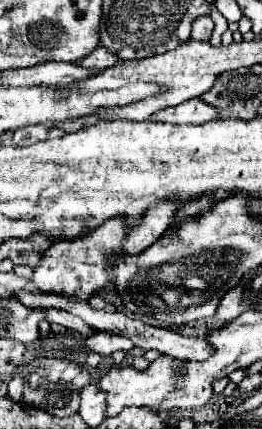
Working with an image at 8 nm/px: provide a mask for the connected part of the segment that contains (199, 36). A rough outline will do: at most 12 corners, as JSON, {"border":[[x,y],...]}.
{"border":[[211,16],[193,20],[191,38],[207,40],[213,32]]}

